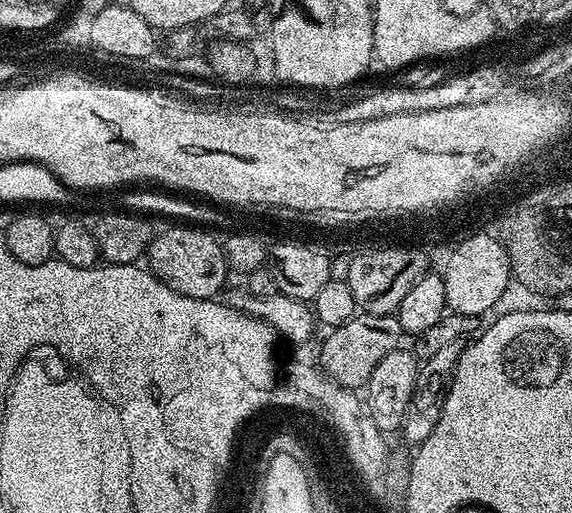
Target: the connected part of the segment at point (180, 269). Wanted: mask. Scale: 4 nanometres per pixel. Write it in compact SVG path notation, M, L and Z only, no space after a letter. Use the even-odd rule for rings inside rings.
M200 227L188 229L164 229L153 236L146 254L147 268L159 281L174 291L199 301L215 298L230 277L228 258L224 255L223 244L215 241Z

